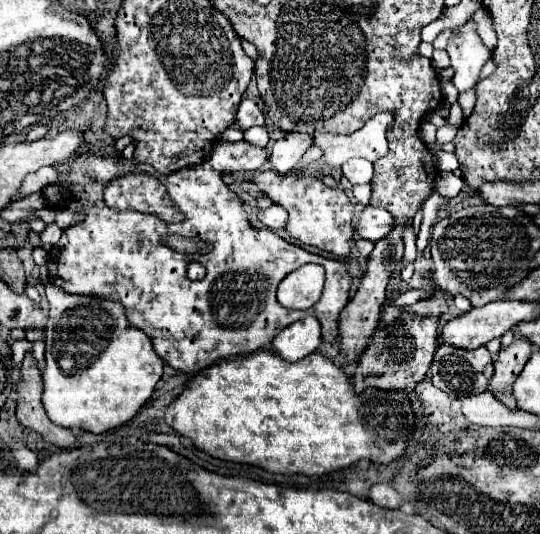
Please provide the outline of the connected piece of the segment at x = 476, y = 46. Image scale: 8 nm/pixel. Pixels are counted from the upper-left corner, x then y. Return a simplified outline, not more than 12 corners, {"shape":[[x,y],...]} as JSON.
{"shape":[[472,18],[454,30],[446,50],[460,92],[474,88],[492,52]]}

